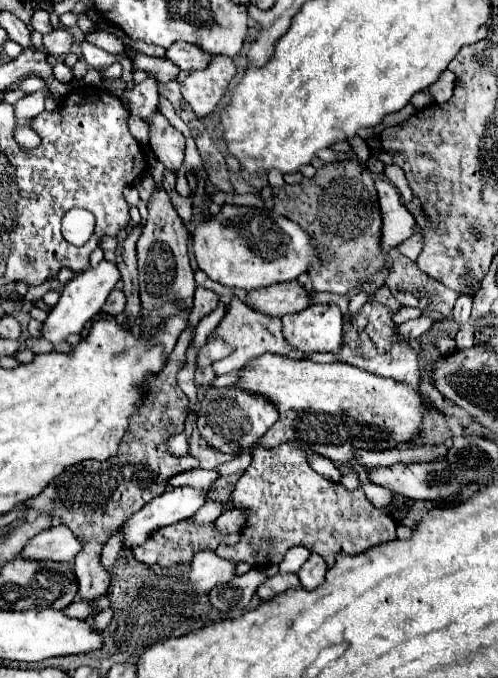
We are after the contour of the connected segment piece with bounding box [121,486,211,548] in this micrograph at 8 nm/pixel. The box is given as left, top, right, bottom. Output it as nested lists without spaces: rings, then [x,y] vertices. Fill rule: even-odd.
[[[191,486],[167,488],[165,494],[145,504],[141,512],[135,512],[121,526],[123,546],[131,548],[133,544],[143,544],[153,530],[191,518],[205,504],[205,500],[209,498],[209,492],[211,490],[195,490]]]

